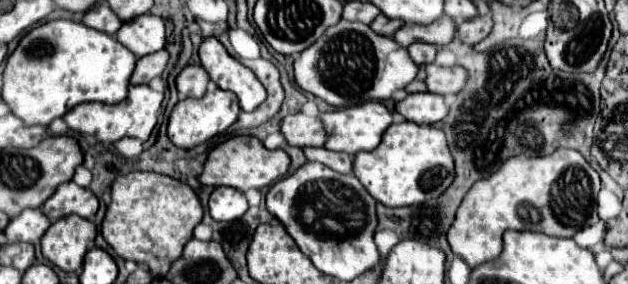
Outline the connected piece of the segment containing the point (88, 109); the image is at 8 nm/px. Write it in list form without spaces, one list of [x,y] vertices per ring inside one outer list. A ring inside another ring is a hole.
[[[129,85],[129,95],[121,103],[115,103],[115,105],[107,105],[107,103],[77,105],[75,109],[71,109],[67,113],[67,125],[69,125],[69,129],[83,133],[83,135],[93,135],[97,141],[103,141],[103,143],[115,143],[123,137],[135,137],[135,139],[147,141],[155,123],[157,123],[161,101],[163,101],[163,93],[157,93],[157,91],[149,89],[147,85]]]

